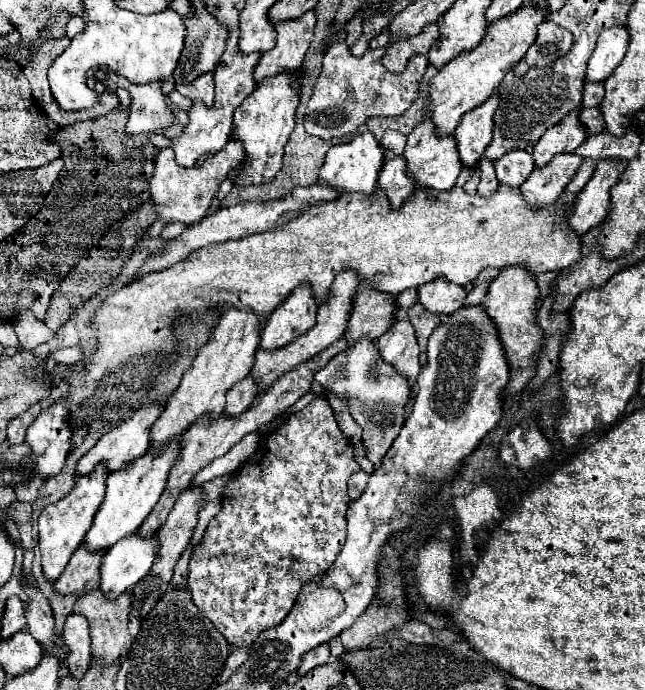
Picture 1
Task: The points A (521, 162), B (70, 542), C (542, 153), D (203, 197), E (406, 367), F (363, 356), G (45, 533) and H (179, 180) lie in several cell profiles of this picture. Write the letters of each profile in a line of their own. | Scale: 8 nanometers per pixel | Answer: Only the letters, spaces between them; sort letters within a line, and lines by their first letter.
A
B G
C
D H
E
F

